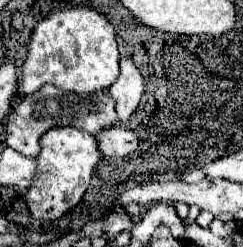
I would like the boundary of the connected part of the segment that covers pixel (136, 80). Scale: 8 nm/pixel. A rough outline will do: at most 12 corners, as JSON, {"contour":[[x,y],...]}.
{"contour":[[130,59],[110,87],[118,117],[128,121],[142,97],[142,75]]}

